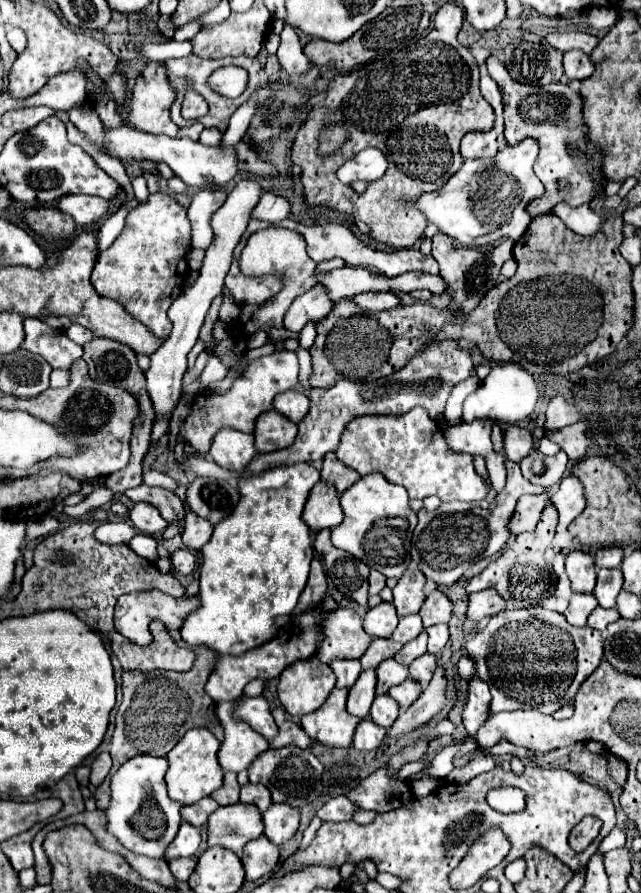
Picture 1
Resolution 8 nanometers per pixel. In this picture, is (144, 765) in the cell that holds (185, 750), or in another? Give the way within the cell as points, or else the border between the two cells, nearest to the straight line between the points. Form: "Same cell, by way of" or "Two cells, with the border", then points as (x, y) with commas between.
Two cells, with the border (167, 757), (168, 768), (167, 772), (165, 772), (165, 782), (168, 788), (168, 795), (173, 800), (179, 802), (179, 804), (181, 804), (182, 807)

